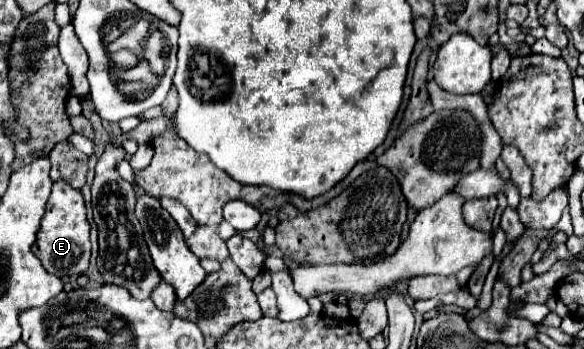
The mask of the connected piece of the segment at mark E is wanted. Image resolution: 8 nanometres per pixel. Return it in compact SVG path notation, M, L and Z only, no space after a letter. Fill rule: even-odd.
M55 181L51 197L47 201L47 211L41 219L41 229L37 241L33 243L33 253L41 259L43 267L57 277L85 275L89 269L91 243L89 243L89 221L85 211L85 201L81 191L73 189L69 183Z

